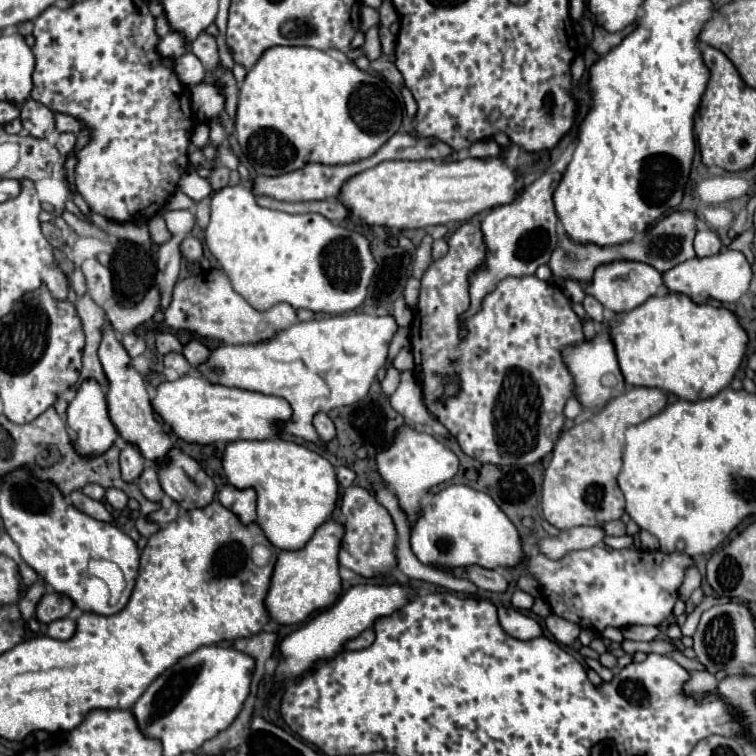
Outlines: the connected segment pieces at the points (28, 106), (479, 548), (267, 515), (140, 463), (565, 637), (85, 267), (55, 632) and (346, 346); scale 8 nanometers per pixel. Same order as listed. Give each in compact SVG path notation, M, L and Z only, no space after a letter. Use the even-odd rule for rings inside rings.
M32 98L22 104L20 120L24 130L36 138L46 138L50 132L54 132L54 114Z
M450 484L432 496L412 528L412 552L422 564L444 564L450 568L478 564L482 568L516 566L522 558L520 536L508 516L484 492L464 484Z
M280 438L228 442L222 454L222 468L234 488L256 490L256 522L278 550L304 548L314 530L330 518L338 502L338 480L332 464L296 442Z
M126 444L120 452L120 468L122 468L122 478L126 482L134 482L140 476L140 470L144 470L146 458L140 454L140 450L134 444Z
M554 614L546 616L546 618L544 618L544 622L546 622L548 632L550 632L556 640L560 640L560 642L564 642L564 644L572 644L574 640L578 639L582 630L582 628L580 628L577 624L564 622L562 618L556 618Z
M96 258L86 260L82 266L82 272L86 276L86 286L90 298L102 306L106 300L112 298L112 274L106 266L102 266Z
M60 618L46 626L46 634L50 638L58 638L58 640L68 640L74 634L74 630L76 630L76 622L70 618Z
M356 312L332 318L314 318L282 330L268 344L224 344L214 348L208 362L204 362L198 372L212 384L236 386L288 400L294 416L292 422L284 424L284 432L300 436L316 446L324 446L312 426L314 414L320 410L330 412L338 406L356 404L368 394L376 372L386 364L388 346L396 330L398 324L392 314L372 316Z

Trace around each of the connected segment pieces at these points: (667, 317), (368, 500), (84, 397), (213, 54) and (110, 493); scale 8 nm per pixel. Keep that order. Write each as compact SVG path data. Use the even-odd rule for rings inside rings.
M678 292L652 296L638 308L620 314L620 320L610 322L610 334L616 344L620 370L630 386L660 388L692 402L710 398L726 388L748 348L748 334L732 310L696 304Z
M350 486L340 498L340 512L344 514L344 538L340 544L338 560L342 566L362 576L382 576L386 568L396 566L396 528L384 506L360 486Z
M84 380L76 390L68 406L68 426L78 432L76 450L80 454L102 454L114 444L118 430L108 416L106 394L96 380Z
M202 32L192 44L190 50L200 58L202 66L206 68L206 72L214 72L220 66L220 58L218 58L218 46L214 36Z
M108 488L106 490L106 502L116 510L124 510L128 504L128 496L118 488Z

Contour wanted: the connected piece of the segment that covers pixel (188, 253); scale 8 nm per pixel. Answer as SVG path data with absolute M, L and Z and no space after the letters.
M186 236L182 242L180 242L180 254L182 258L186 258L188 262L198 262L202 258L202 244L200 240L192 238L192 236Z

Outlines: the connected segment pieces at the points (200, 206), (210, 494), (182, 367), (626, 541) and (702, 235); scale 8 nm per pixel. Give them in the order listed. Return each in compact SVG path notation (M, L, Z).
M210 195L197 204L196 224L205 230L210 221Z
M178 448L170 452L170 462L160 466L158 474L162 490L184 510L208 506L218 492L214 478Z
M166 354L164 356L164 366L174 368L180 376L186 376L190 372L190 364L182 354Z
M624 534L624 536L606 536L604 542L612 548L628 548L628 546L634 544L634 538L628 536L628 534Z
M700 230L696 232L694 238L694 250L696 250L696 258L706 258L718 254L722 250L722 244L712 230Z

